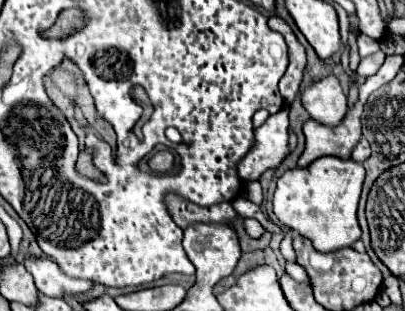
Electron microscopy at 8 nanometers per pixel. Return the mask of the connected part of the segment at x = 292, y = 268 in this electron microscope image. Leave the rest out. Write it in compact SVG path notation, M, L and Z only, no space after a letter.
M287 263L287 265L285 265L285 271L287 271L295 281L299 281L299 283L309 283L309 275L305 273L305 269L301 269L301 265L297 265L297 263Z

